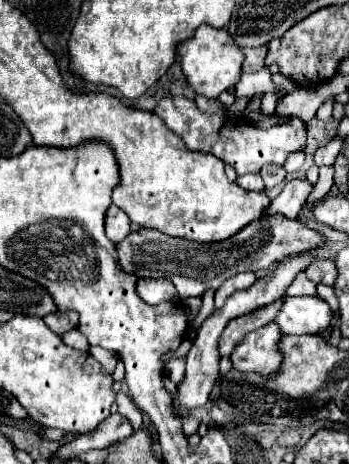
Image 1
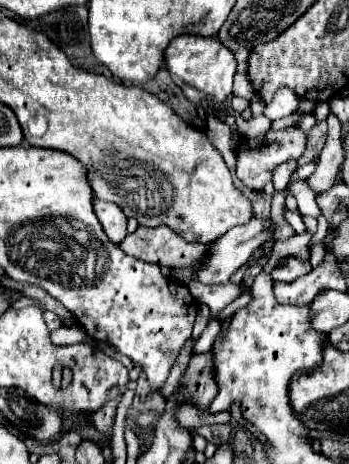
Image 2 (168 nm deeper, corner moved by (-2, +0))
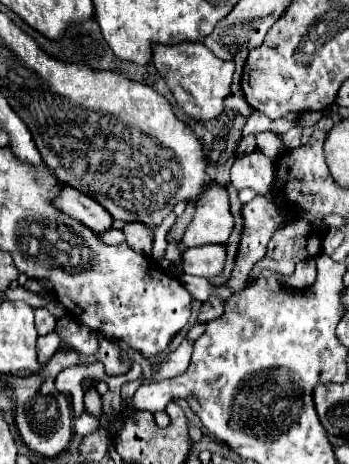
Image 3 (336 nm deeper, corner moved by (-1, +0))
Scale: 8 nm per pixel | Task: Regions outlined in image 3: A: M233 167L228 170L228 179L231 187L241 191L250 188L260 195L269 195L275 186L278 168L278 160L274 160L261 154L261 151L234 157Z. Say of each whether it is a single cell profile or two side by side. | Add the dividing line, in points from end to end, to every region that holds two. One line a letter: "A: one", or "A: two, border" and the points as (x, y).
A: one

